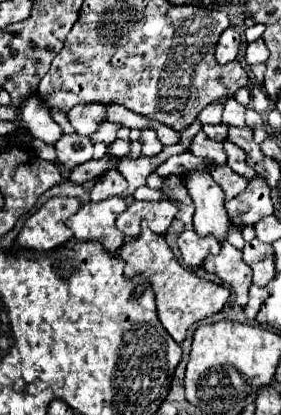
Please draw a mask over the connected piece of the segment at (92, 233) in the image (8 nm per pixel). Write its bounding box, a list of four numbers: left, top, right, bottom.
[66,198,126,254]

